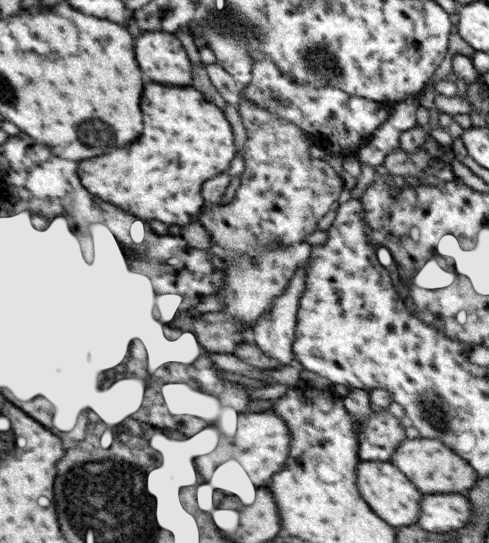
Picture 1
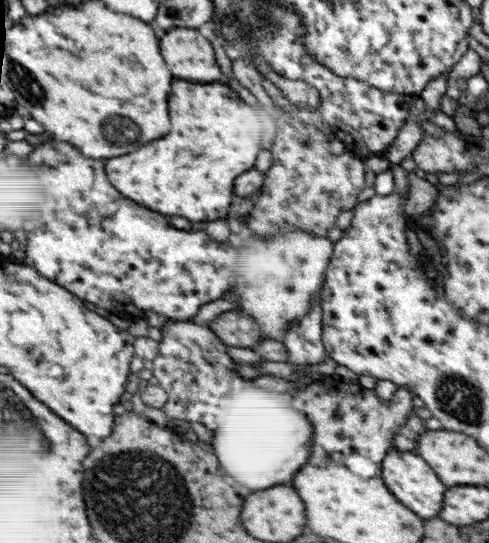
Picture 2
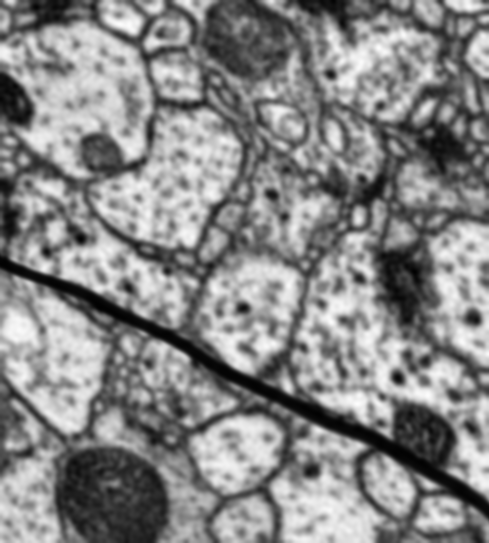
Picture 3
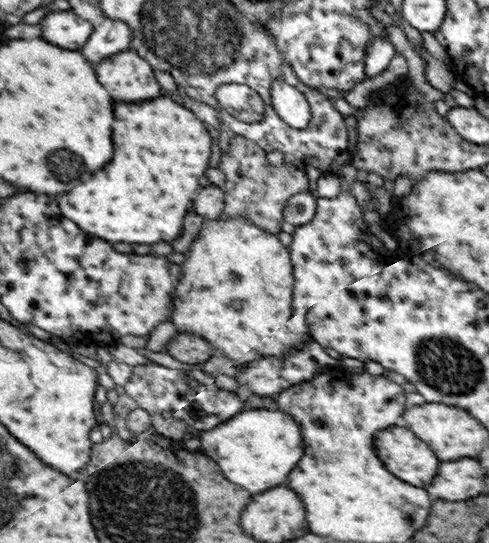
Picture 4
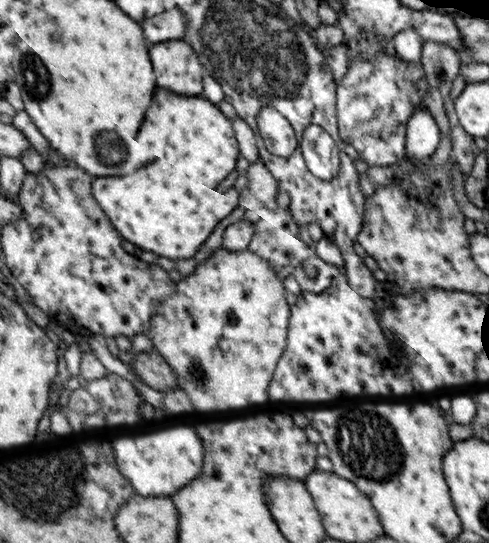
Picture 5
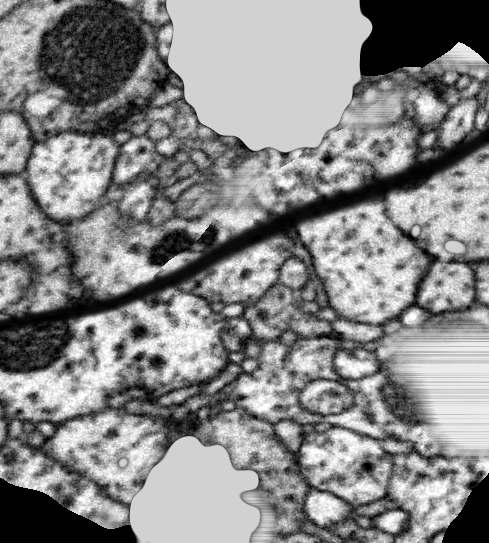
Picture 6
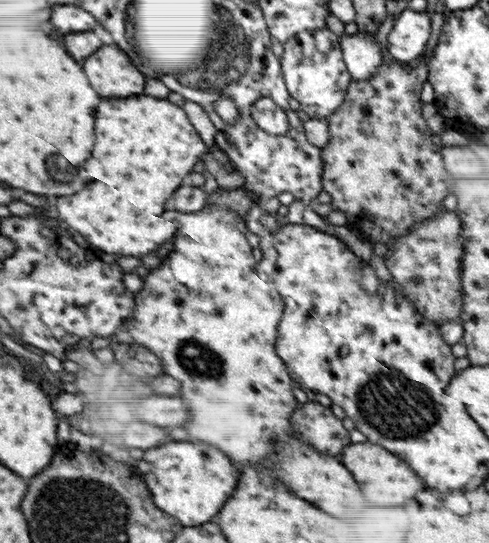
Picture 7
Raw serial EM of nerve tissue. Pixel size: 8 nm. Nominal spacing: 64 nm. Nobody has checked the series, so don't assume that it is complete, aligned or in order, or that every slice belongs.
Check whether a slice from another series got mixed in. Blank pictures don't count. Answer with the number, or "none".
none

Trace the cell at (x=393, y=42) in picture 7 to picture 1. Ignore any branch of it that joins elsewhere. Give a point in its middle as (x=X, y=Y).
(x=479, y=25)

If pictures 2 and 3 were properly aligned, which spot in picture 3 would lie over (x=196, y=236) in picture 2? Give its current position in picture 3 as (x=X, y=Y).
(x=170, y=265)

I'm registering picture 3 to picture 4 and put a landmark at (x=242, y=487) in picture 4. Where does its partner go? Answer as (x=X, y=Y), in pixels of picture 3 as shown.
(x=211, y=491)

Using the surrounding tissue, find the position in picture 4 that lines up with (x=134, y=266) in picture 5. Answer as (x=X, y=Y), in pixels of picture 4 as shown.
(x=125, y=264)

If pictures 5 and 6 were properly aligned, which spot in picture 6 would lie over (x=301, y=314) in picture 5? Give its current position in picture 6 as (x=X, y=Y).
(x=203, y=314)

